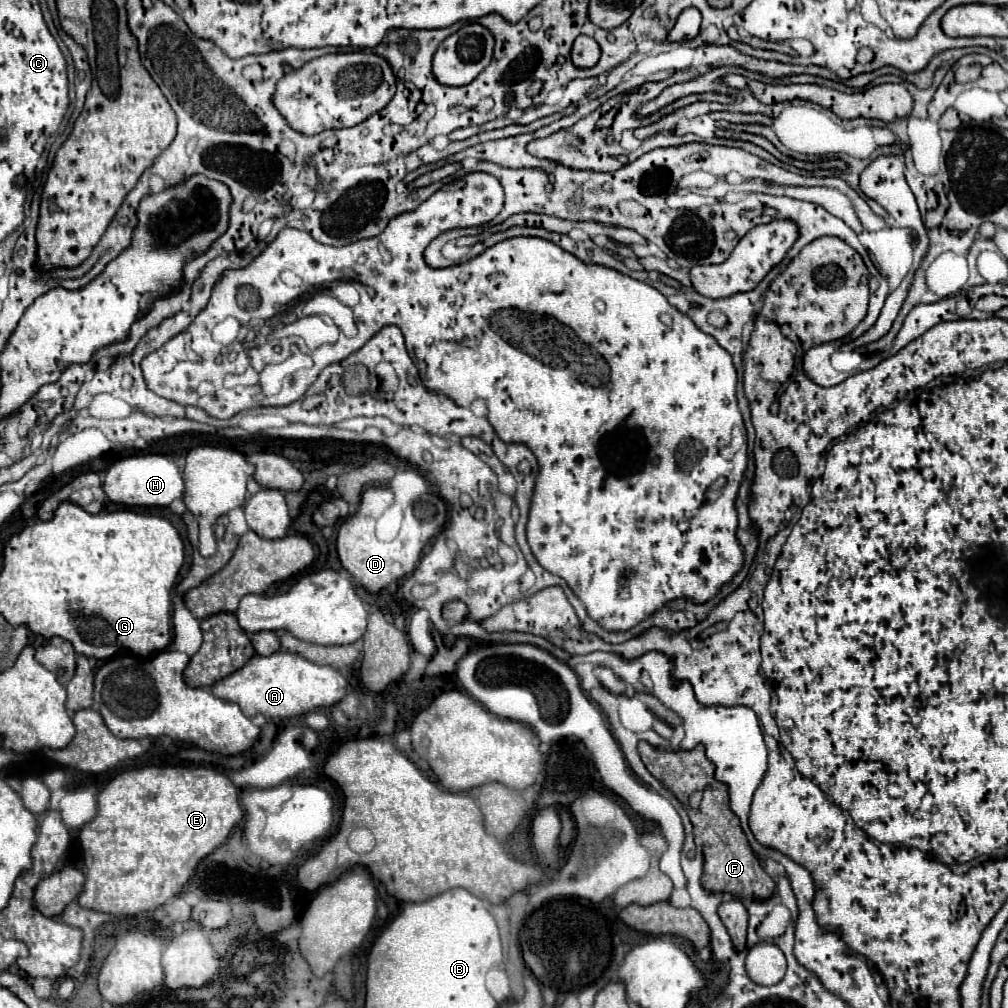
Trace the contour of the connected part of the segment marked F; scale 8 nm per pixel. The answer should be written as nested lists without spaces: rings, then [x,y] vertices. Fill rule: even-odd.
[[[639,743],[641,761],[647,765],[647,771],[661,781],[687,809],[693,823],[695,843],[703,845],[703,889],[711,893],[731,893],[737,899],[757,899],[767,901],[775,891],[775,881],[763,871],[759,859],[751,851],[745,833],[739,827],[739,817],[729,809],[727,785],[715,779],[715,765],[705,757],[705,747],[697,745],[691,751],[663,751],[655,749],[649,743]],[[699,791],[703,795],[697,809],[689,805],[689,797]]]

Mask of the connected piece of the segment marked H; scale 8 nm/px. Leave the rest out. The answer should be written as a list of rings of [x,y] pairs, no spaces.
[[[137,455],[127,457],[109,467],[103,481],[103,491],[113,503],[129,507],[167,507],[173,499],[183,495],[183,479],[179,467],[165,455]]]

